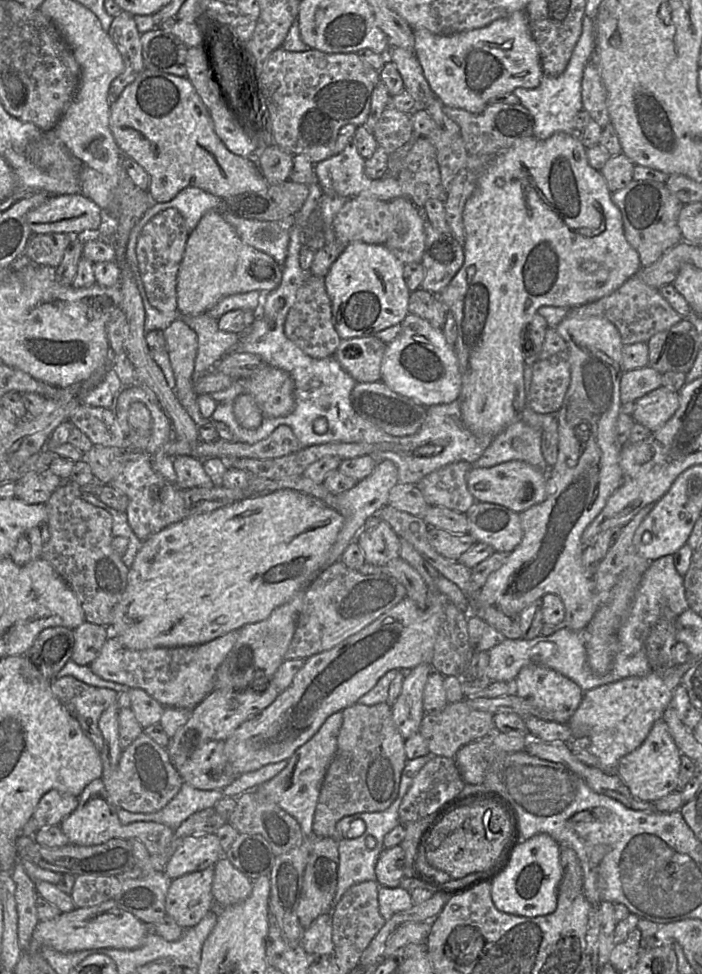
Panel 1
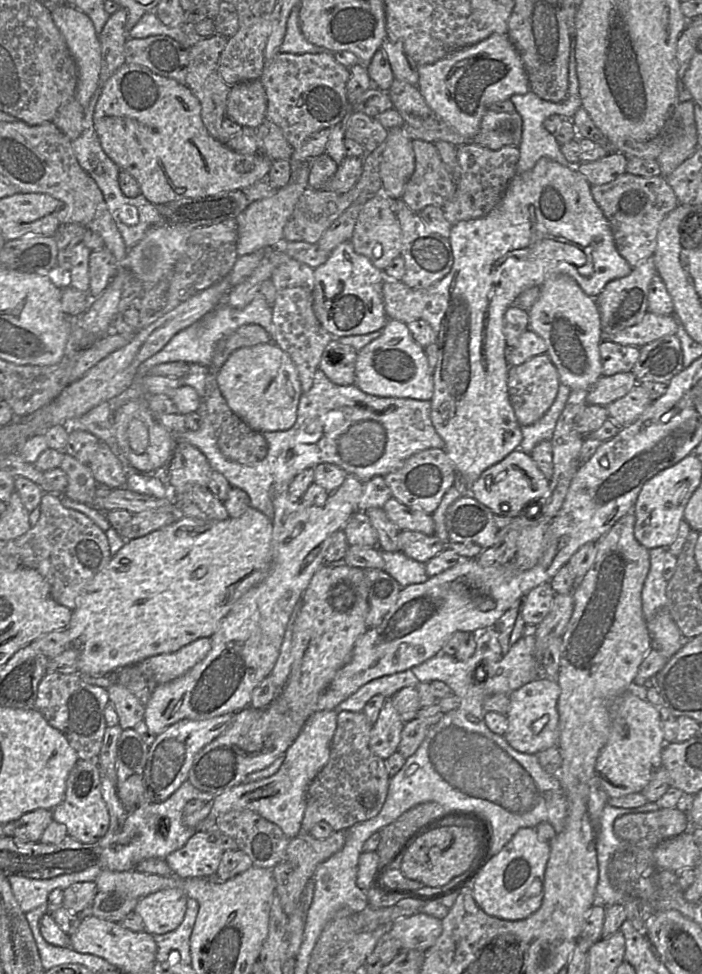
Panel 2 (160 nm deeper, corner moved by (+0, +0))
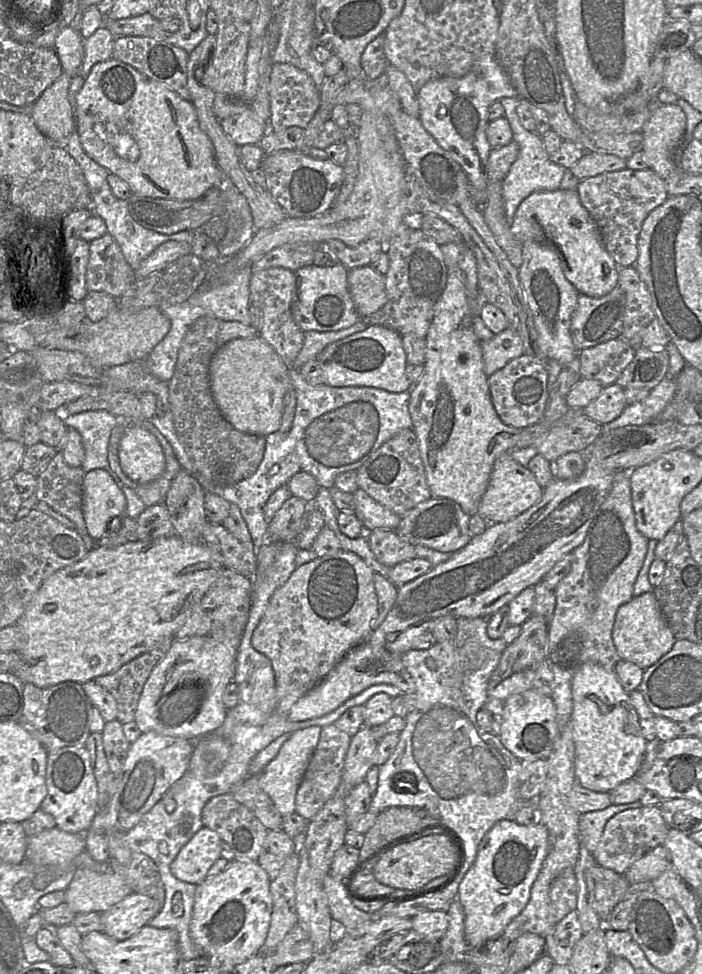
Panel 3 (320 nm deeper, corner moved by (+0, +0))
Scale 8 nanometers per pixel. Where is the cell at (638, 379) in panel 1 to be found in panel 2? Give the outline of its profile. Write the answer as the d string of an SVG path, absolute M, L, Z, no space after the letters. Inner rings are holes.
M631 371L610 376L602 375L588 391L586 401L588 404L607 406L625 396L638 383Z

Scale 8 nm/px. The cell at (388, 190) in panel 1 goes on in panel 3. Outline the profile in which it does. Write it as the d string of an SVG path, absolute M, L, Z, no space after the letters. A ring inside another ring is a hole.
M404 222L396 234L386 243L384 251L389 258L385 276L387 302L377 312L361 318L367 325L384 326L401 336L414 334L425 338L433 317L433 308L443 293L448 269L441 247L413 222Z

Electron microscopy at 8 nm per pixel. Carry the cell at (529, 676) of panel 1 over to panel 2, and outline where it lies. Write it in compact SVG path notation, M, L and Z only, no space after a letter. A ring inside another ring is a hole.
M538 678L513 690L509 696L508 727L503 737L515 750L536 754L559 740L559 714L557 702L561 689L555 679Z

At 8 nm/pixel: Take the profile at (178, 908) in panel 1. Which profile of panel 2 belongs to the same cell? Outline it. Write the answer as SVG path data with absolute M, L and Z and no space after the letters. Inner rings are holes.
M180 889L159 890L138 899L134 913L142 918L145 932L164 934L176 929L182 922L187 898Z

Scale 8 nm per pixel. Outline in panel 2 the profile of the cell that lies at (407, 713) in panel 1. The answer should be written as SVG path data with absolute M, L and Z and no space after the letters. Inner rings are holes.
M387 699L370 732L369 747L372 753L385 760L396 752L404 723L392 701Z

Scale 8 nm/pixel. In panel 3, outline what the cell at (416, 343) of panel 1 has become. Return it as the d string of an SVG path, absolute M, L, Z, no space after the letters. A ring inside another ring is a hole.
M372 325L364 331L331 343L316 358L322 365L325 385L331 387L359 386L393 393L407 392L412 388L406 375L408 364L402 336L384 326Z

